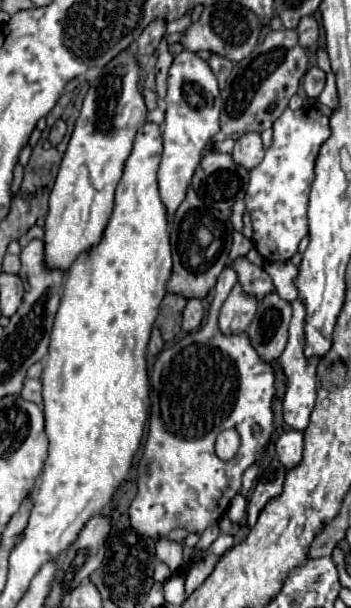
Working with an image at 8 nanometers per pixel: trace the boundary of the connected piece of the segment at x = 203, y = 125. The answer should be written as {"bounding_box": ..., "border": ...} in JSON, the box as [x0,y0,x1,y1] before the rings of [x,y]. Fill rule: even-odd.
{"bounding_box":[157,52,221,218],"border":[[[179,52],[169,68],[167,80],[167,110],[163,122],[163,156],[157,170],[159,192],[163,204],[167,206],[169,218],[173,218],[177,206],[183,202],[187,186],[199,166],[203,148],[207,142],[219,132],[219,108],[221,108],[221,94],[217,86],[217,78],[211,72],[209,64],[199,58],[195,52]]]}

